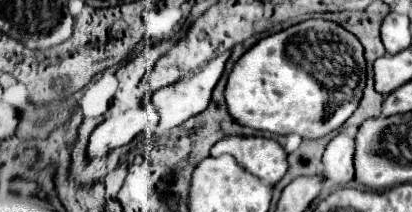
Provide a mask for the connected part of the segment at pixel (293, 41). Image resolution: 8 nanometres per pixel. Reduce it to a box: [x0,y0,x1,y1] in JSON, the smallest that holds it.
[224,19,366,139]

